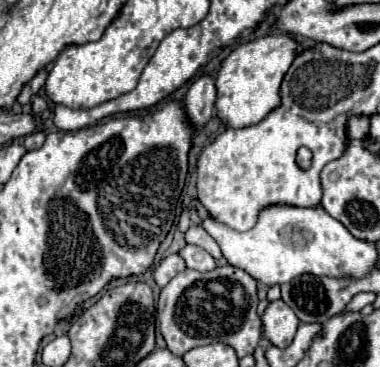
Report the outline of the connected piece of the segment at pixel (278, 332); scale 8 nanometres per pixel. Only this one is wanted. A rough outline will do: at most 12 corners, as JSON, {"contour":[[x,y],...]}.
{"contour":[[284,300],[268,302],[264,336],[288,346],[300,320]]}

